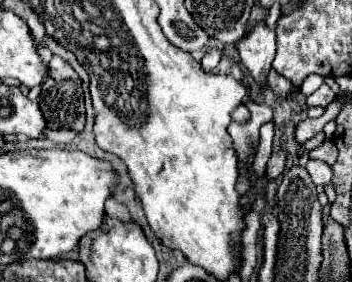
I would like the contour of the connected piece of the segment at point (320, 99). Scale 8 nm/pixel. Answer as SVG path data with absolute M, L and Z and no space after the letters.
M324 83L318 91L314 91L314 93L308 97L308 105L322 105L322 107L326 107L334 97L336 97L336 93Z

